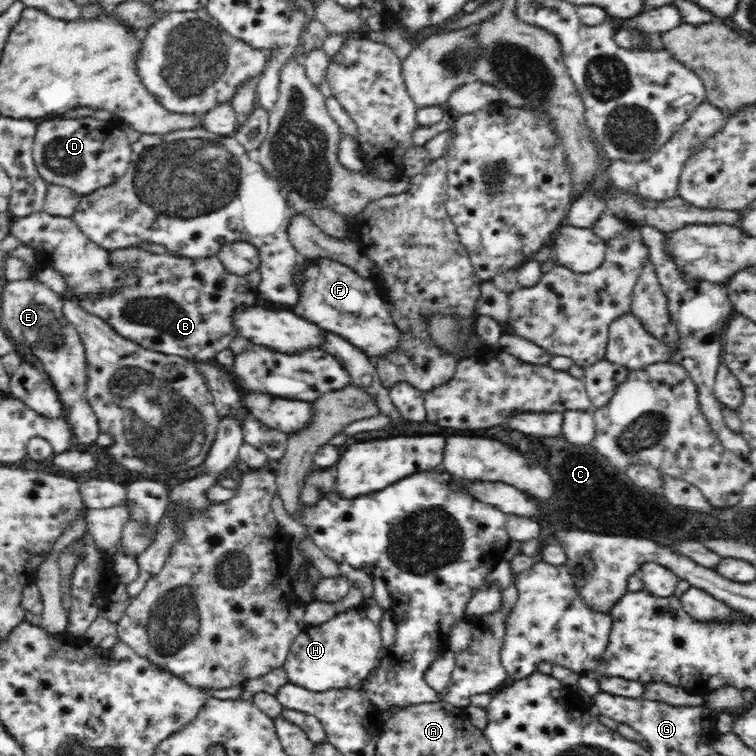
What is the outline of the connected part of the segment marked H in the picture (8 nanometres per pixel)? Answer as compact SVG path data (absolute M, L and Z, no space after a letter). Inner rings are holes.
M362 606L338 613L324 624L306 625L294 639L287 660L282 665L287 673L286 683L312 692L358 688L376 668L383 648L379 625L364 616Z

